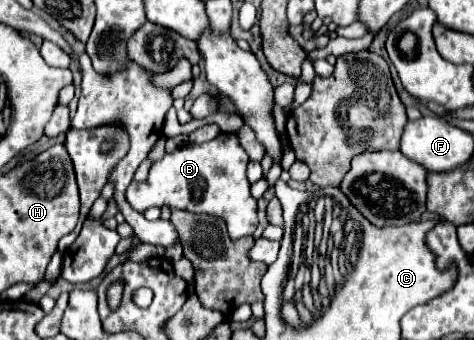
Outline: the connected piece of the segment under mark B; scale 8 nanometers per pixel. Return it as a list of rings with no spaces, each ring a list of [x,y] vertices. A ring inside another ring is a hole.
[[[220,133],[208,143],[186,143],[174,153],[166,153],[150,167],[146,181],[132,181],[126,189],[126,199],[132,209],[143,213],[152,205],[182,207],[194,213],[212,213],[224,217],[232,239],[252,235],[258,225],[256,199],[250,195],[246,179],[248,155],[238,143],[236,133]]]

